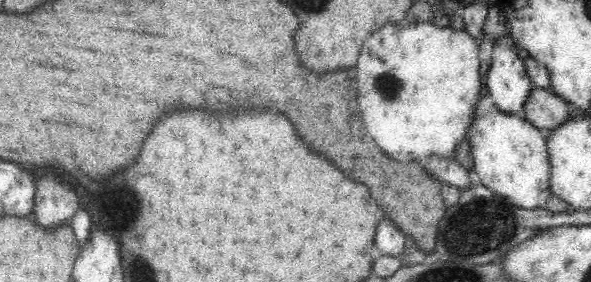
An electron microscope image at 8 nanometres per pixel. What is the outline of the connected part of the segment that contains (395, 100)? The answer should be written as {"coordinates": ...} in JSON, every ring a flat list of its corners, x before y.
{"coordinates":[[434,21,385,25,362,43,355,68,363,126,383,154,404,165,421,165,430,155,452,159,456,146,468,136,469,124,476,116,475,104,480,101,480,87,484,85,479,75,479,44,465,31,438,28]]}

